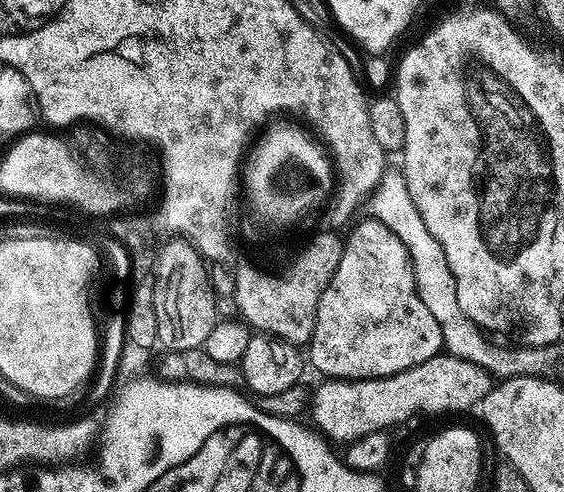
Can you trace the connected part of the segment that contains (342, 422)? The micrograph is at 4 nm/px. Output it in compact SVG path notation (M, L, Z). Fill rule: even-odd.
M440 352L434 354L429 360L425 360L425 364L417 364L393 376L362 380L327 380L322 384L324 386L314 387L309 407L310 417L315 417L314 425L324 438L335 444L338 442L346 444L354 442L361 436L369 436L369 432L390 431L391 426L399 426L402 422L417 417L418 414L455 414L458 410L470 411L491 391L493 378L487 371L469 360L461 360L452 354Z

